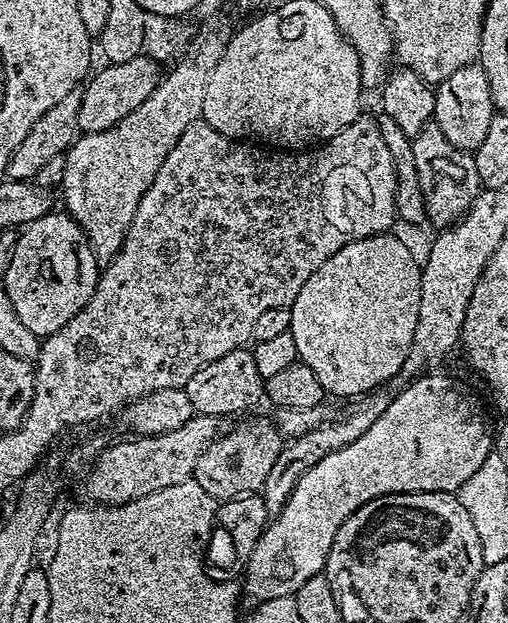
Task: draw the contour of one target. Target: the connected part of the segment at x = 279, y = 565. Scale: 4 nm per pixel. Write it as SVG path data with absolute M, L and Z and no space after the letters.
M423 373L413 381L407 382L410 384L399 395L395 394L391 398L388 409L384 409L384 413L380 413L380 417L376 417L376 421L372 425L372 429L368 429L368 433L356 437L356 441L352 441L352 445L344 445L340 449L328 453L328 457L316 461L316 465L312 465L312 469L305 471L300 477L300 481L296 481L296 487L292 489L284 509L280 509L280 513L267 522L265 531L256 541L256 549L252 549L250 559L244 565L246 591L254 598L254 601L265 601L276 597L293 597L309 578L323 574L326 558L332 549L332 541L336 541L336 533L340 529L340 525L344 525L344 521L348 521L348 517L352 517L352 513L356 513L356 509L360 509L368 501L372 501L376 497L395 495L396 493L412 493L413 491L448 491L454 493L464 485L464 481L468 481L468 477L472 477L472 473L476 473L476 469L480 469L480 465L484 465L484 461L492 454L492 427L486 424L486 415L482 412L481 401L474 396L474 391L468 384L461 383L458 379L449 379L446 375L430 374Z

